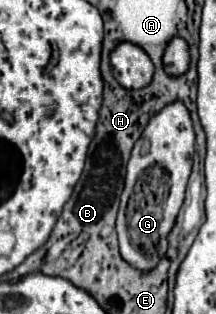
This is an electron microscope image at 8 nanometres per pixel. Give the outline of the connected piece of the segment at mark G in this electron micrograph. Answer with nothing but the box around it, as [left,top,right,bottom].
[116,100,196,272]

